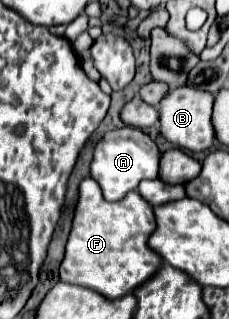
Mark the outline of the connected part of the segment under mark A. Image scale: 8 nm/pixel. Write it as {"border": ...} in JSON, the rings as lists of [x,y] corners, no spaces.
{"border":[[[120,127],[108,131],[94,147],[94,157],[90,163],[90,177],[100,185],[106,201],[122,199],[128,191],[134,191],[142,179],[158,177],[160,151],[156,143],[136,127]]]}

